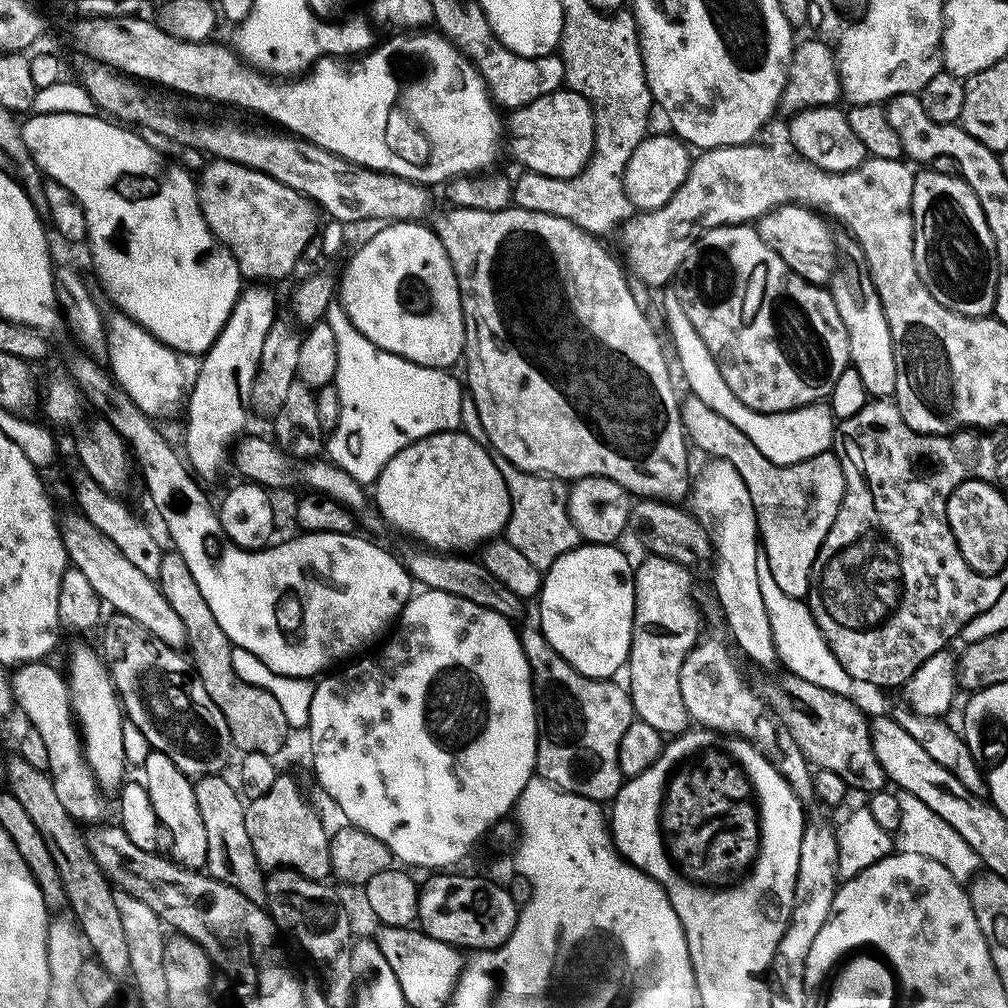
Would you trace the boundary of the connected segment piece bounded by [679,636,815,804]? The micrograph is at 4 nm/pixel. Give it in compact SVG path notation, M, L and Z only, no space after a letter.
M706 636L688 652L687 658L683 660L682 670L679 671L679 690L682 693L683 708L695 725L714 732L738 736L747 728L751 734L749 737L758 750L786 778L801 803L809 803L808 800L813 799L815 792L808 761L792 740L781 738L780 741L778 722L769 703L754 694L744 682L728 650L729 645L726 642L725 644L716 638Z

